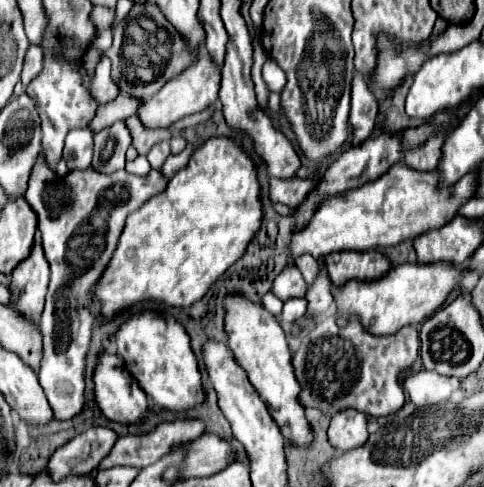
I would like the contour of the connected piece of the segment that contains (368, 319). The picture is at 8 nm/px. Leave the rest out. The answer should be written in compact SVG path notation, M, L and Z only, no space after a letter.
M416 262L416 264L396 266L384 278L380 278L376 282L348 282L338 290L338 296L336 296L338 324L344 326L348 316L356 314L356 316L360 316L364 328L368 332L372 332L374 336L390 336L406 324L420 324L424 320L428 320L428 316L432 316L432 312L436 312L446 302L448 294L462 286L462 278L466 274L468 272L462 266L454 266L454 264L418 264Z

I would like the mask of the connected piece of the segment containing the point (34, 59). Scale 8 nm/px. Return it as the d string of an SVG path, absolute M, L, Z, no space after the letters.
M30 44L28 52L26 52L26 60L24 60L24 68L22 68L22 84L28 86L28 82L42 70L42 50L36 44Z

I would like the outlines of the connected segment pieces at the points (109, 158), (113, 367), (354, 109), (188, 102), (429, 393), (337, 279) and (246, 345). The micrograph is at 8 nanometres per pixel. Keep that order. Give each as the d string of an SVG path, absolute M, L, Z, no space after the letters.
M124 120L100 130L94 136L94 160L92 166L100 172L116 172L124 168L126 150L132 144L130 130Z
M108 352L98 354L98 364L94 368L92 382L94 382L94 398L102 414L108 416L108 420L134 424L134 422L140 422L148 412L148 400L144 390L136 384L136 380L132 380L132 374L128 374L124 360L120 360L116 354L108 354Z
M356 74L352 80L352 102L350 102L350 126L352 126L352 142L360 144L360 140L372 136L374 120L378 114L378 100L372 96L370 84Z
M202 50L202 54L198 56L198 60L192 62L192 66L188 66L180 76L168 80L168 84L162 86L160 92L156 92L150 100L146 100L140 110L138 116L144 122L144 126L148 128L168 128L172 122L202 112L210 106L214 106L218 102L218 92L220 92L220 66L212 64L212 58L208 56L206 50Z
M420 370L418 374L410 374L404 380L404 388L410 394L410 400L416 406L428 406L428 404L440 404L446 402L454 390L454 386L460 386L458 378L446 378L438 376L428 370Z
M378 250L332 252L332 256L326 256L326 270L334 286L344 284L344 280L376 280L390 266L392 262Z
M238 290L228 292L224 296L224 330L228 334L228 348L232 350L236 362L246 370L252 386L256 388L258 396L264 400L270 416L282 430L284 438L292 440L298 446L308 446L312 442L312 430L304 416L304 408L298 402L300 384L294 378L292 368L292 354L288 350L286 334L278 324L276 316L266 312L260 304L250 302Z

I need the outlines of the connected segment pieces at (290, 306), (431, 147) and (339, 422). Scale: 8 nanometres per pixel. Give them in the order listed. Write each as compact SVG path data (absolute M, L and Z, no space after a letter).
M290 298L284 302L284 308L282 308L282 314L280 314L280 322L284 328L288 328L292 324L292 320L300 318L306 314L306 308L308 308L308 300L306 298Z
M432 136L432 140L428 140L428 144L420 144L416 152L408 152L408 156L404 156L406 166L414 170L434 170L440 162L444 140L448 140L448 136Z
M344 410L334 414L328 428L328 442L342 452L362 446L368 440L366 416L358 410Z

